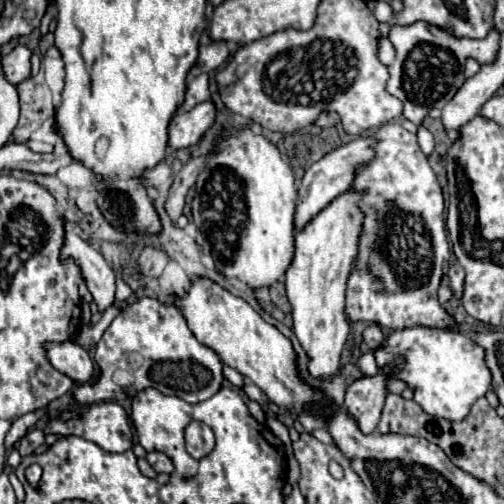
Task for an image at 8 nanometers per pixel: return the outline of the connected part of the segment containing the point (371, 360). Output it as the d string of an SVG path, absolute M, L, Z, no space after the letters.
M363 352L361 358L359 358L359 368L361 368L363 374L373 376L373 372L377 370L377 366L375 366L375 356L373 356L371 352Z

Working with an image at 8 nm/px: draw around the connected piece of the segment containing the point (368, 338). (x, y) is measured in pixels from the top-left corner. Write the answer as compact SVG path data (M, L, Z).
M369 324L367 330L363 332L363 340L365 340L365 344L371 350L375 350L375 348L379 348L385 342L385 334L383 334L383 330L377 324Z

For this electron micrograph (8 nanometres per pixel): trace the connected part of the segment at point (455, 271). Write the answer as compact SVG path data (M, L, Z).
M453 262L453 264L449 266L447 276L449 276L449 280L451 280L451 290L453 290L455 298L461 298L461 296L463 296L463 280L465 280L465 270L463 270L457 262Z

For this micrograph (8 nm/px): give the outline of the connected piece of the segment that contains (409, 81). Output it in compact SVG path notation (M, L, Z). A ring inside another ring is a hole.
M421 20L407 26L393 24L389 32L389 40L397 50L397 58L389 66L391 78L387 82L387 92L397 96L403 102L405 106L403 116L419 126L431 108L443 108L461 88L461 84L465 82L463 68L467 58L473 58L479 64L495 62L499 52L499 42L501 42L499 36L501 36L499 32L491 30L481 40L457 38L445 28L439 28Z

